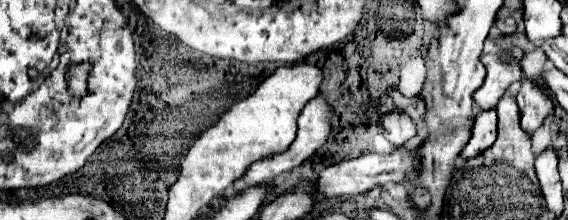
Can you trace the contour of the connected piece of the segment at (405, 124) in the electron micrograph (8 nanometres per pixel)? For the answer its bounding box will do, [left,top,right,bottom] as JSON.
[379,108,417,146]

